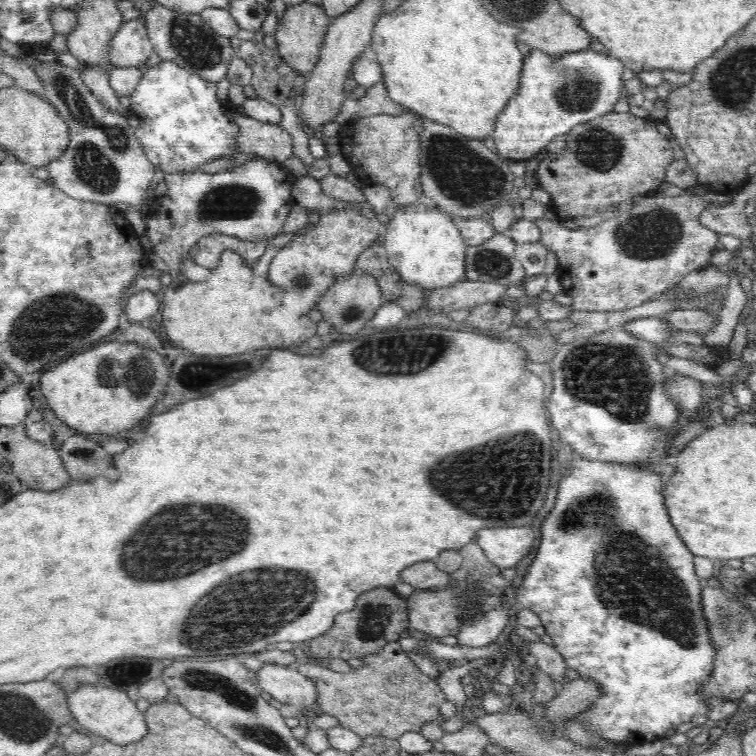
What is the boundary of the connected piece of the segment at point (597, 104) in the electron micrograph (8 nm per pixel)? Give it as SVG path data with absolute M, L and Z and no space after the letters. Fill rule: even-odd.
M589 48L561 55L531 49L530 54L524 58L520 86L495 118L491 136L496 143L497 154L511 161L530 160L546 149L552 140L565 136L575 126L612 113L614 104L622 98L624 67L617 58Z

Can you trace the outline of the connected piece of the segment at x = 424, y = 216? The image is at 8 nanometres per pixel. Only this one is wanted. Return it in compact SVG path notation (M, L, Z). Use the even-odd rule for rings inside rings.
M413 202L411 205L396 208L386 217L387 228L384 233L383 246L387 250L390 264L396 269L403 282L410 283L418 288L430 290L455 285L465 278L465 256L469 247L464 242L460 229L444 211L427 208L422 203Z

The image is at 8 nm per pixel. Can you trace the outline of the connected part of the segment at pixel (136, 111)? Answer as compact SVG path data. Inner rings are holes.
M164 60L143 74L130 95L130 113L140 120L136 139L148 160L165 173L193 173L200 164L236 153L235 138L239 128L225 115L224 103L218 101L216 82L206 82L175 62Z

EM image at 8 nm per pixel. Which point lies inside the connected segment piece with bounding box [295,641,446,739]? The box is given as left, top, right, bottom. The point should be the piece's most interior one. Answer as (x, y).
(388, 696)

